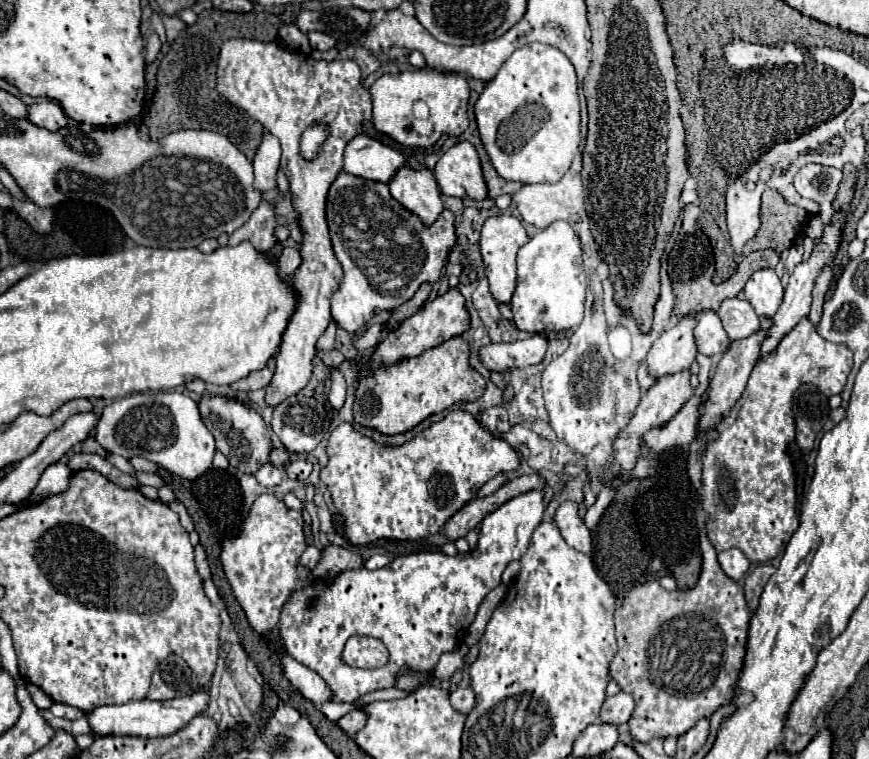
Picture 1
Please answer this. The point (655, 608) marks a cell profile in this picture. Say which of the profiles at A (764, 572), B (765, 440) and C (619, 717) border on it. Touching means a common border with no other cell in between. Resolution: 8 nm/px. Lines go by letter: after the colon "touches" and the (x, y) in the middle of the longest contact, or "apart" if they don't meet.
A: touches (746, 600)
B: touches (710, 541)
C: touches (634, 703)

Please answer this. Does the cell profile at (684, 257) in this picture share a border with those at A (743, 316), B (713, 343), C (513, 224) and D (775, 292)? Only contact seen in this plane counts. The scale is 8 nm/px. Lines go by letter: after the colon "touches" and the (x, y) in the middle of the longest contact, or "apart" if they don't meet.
A: touches (725, 299)
B: touches (706, 309)
C: apart
D: touches (754, 272)

